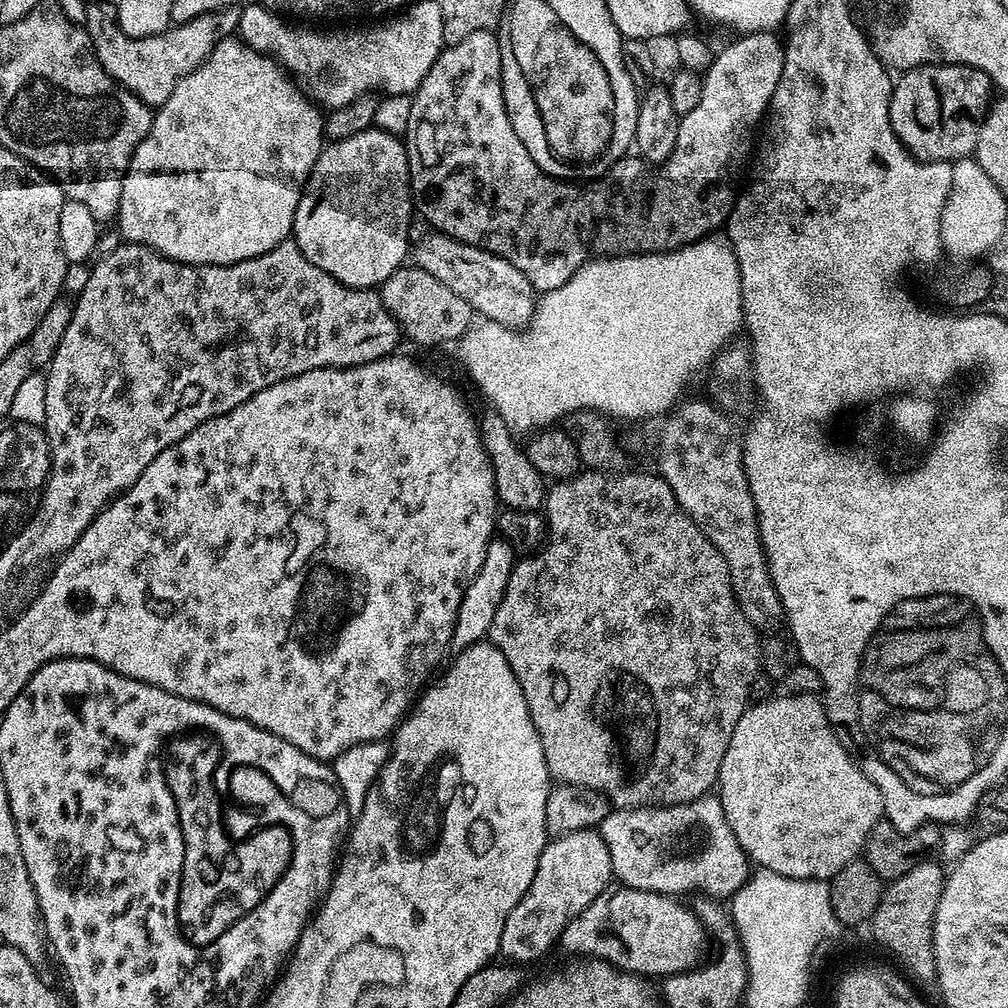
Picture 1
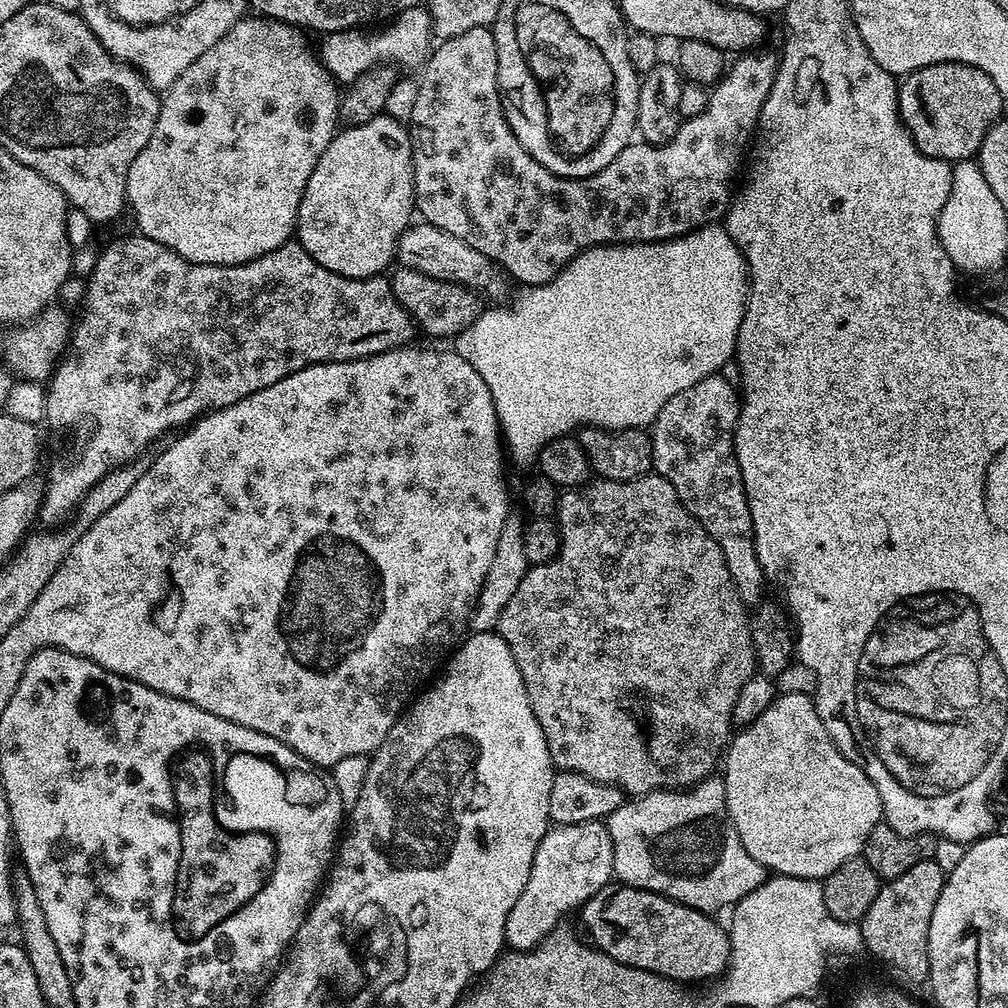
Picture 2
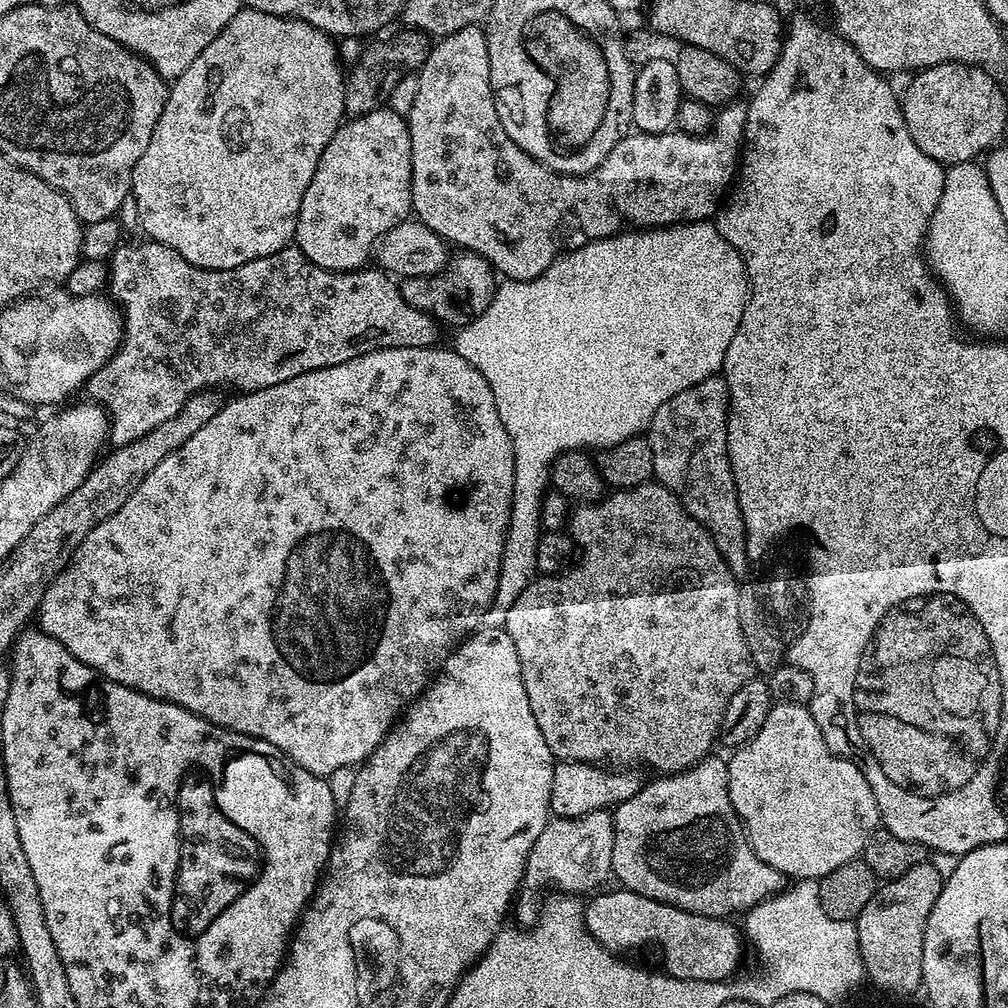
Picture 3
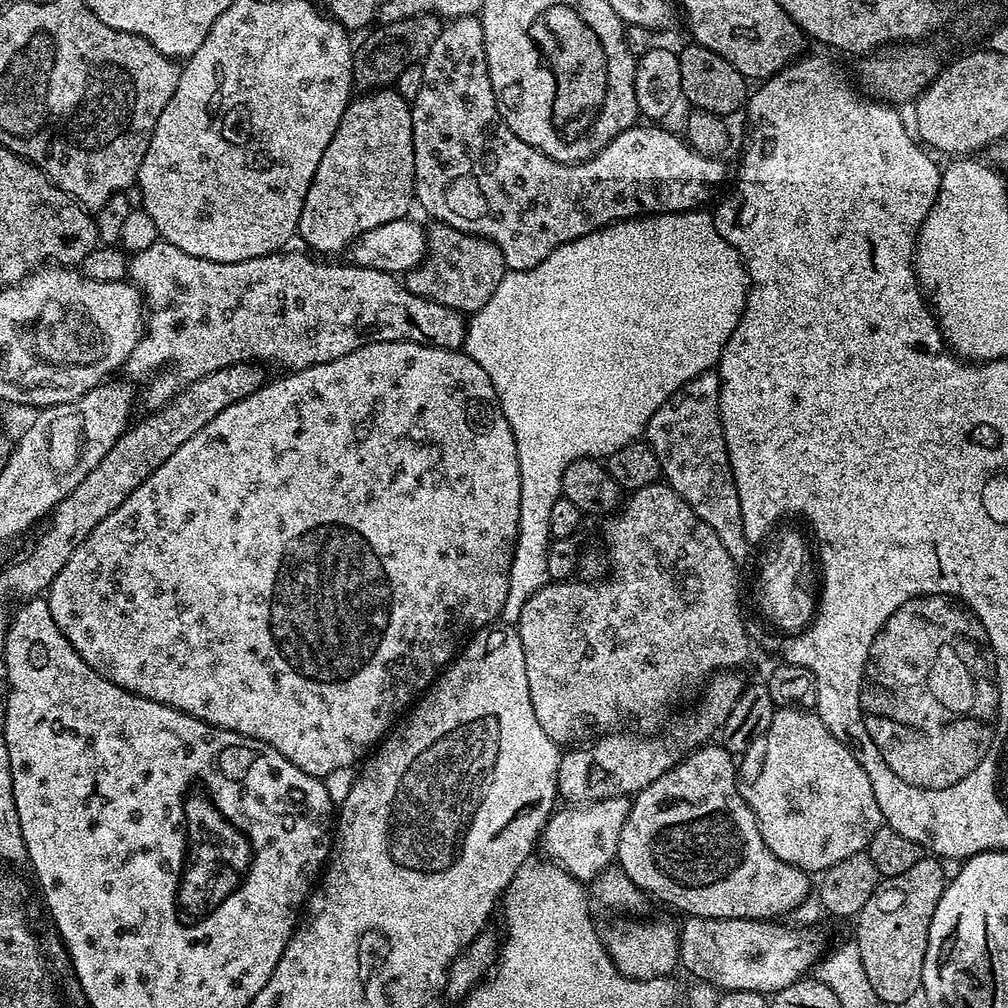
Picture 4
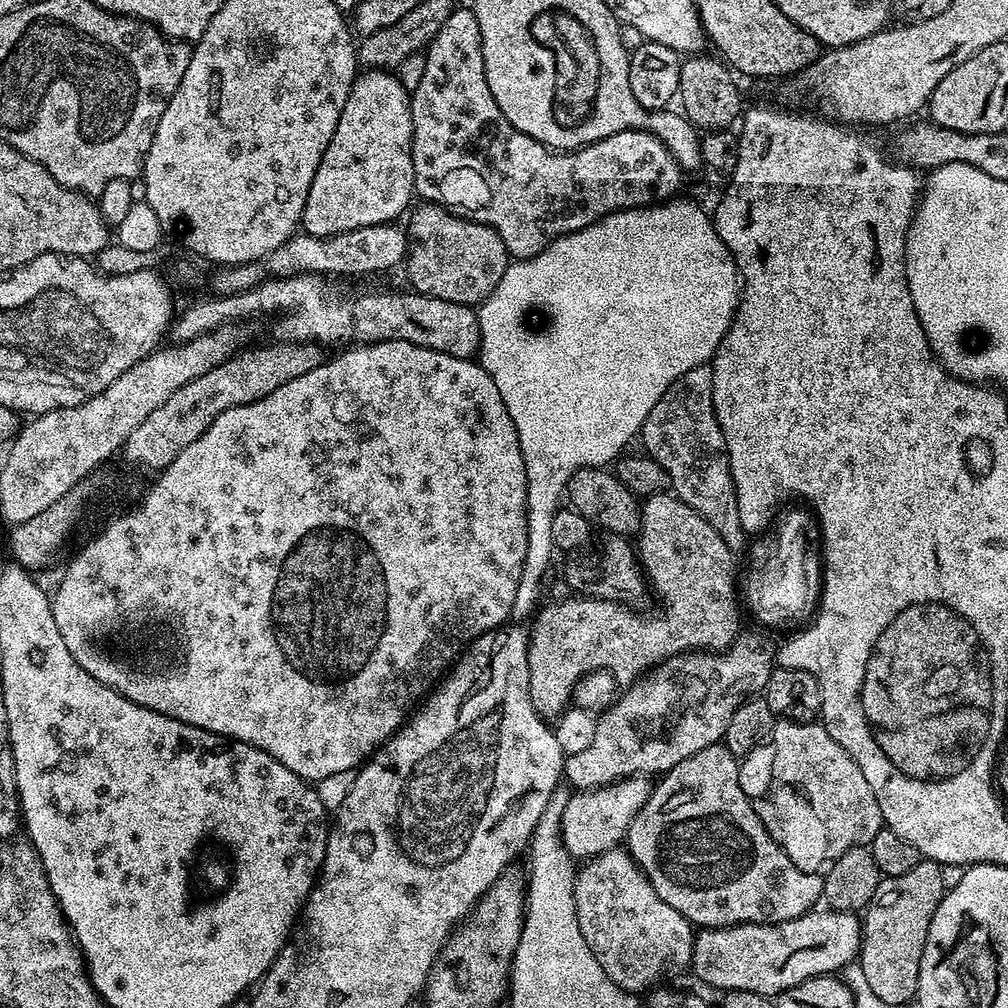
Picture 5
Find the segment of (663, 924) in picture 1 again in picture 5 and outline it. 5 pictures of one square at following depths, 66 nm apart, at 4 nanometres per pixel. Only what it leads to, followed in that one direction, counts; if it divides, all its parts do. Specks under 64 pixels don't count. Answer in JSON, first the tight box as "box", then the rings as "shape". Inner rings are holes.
{"box":[690,910,864,998],"shape":[[[813,910],[799,916],[793,920],[787,920],[781,924],[735,924],[734,926],[726,926],[725,928],[702,928],[695,933],[692,941],[692,963],[690,965],[691,975],[696,975],[704,984],[709,984],[712,988],[720,988],[719,990],[750,990],[754,994],[762,994],[769,998],[781,996],[786,990],[790,990],[794,986],[798,986],[802,982],[806,982],[812,976],[830,976],[839,973],[841,970],[848,967],[859,957],[860,944],[864,940],[864,930],[862,920],[857,913],[854,912],[833,912],[831,910]]]}

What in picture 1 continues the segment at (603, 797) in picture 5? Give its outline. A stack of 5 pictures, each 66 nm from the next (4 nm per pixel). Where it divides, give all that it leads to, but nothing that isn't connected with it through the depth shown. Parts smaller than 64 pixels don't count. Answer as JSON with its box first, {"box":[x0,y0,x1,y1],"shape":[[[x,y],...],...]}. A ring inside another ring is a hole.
{"box":[500,828,613,966],"shape":[[[596,828],[574,830],[565,836],[549,839],[538,858],[538,870],[534,874],[534,882],[530,882],[530,890],[526,890],[522,902],[518,902],[514,910],[510,910],[510,918],[506,918],[506,926],[502,926],[500,956],[505,961],[519,962],[521,965],[528,966],[531,960],[546,955],[552,947],[555,949],[570,921],[578,914],[582,914],[582,910],[586,910],[586,906],[590,906],[590,902],[594,902],[594,898],[598,898],[598,894],[602,894],[613,880],[610,850]]]}

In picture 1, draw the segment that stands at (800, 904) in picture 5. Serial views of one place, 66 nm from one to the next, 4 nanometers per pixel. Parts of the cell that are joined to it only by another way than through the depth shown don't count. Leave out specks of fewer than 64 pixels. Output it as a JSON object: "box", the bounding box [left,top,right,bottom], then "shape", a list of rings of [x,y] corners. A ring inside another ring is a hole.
{"box":[598,794,746,898],"shape":[[[709,794],[707,796],[700,796],[694,802],[690,802],[689,804],[675,804],[674,806],[666,806],[665,808],[616,808],[615,810],[609,811],[608,817],[603,820],[598,825],[598,831],[600,837],[604,839],[606,842],[606,846],[610,850],[610,862],[612,863],[612,875],[615,877],[617,881],[623,887],[626,888],[637,888],[638,890],[646,890],[647,892],[657,892],[658,894],[662,894],[663,896],[671,896],[673,898],[679,897],[681,894],[679,892],[696,892],[692,894],[699,894],[704,898],[721,898],[720,896],[724,896],[724,898],[730,898],[740,889],[740,885],[744,883],[746,879],[746,871],[744,872],[744,864],[746,865],[746,857],[744,855],[744,851],[742,850],[742,846],[738,842],[738,838],[734,838],[734,830],[730,830],[730,826],[726,822],[726,814],[722,810],[722,806],[720,805],[719,799],[715,795]]]}

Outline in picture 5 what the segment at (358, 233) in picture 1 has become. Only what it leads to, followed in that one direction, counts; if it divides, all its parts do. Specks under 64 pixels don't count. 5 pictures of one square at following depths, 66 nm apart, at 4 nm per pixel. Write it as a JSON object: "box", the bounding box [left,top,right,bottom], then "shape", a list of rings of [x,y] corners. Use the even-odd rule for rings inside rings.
{"box":[300,70,414,236],"shape":[[[364,70],[352,83],[338,130],[318,162],[318,174],[310,182],[306,206],[300,219],[303,231],[309,236],[333,236],[362,226],[378,226],[399,221],[409,211],[414,200],[414,162],[412,161],[412,97],[402,86],[399,75],[388,70]]]}

